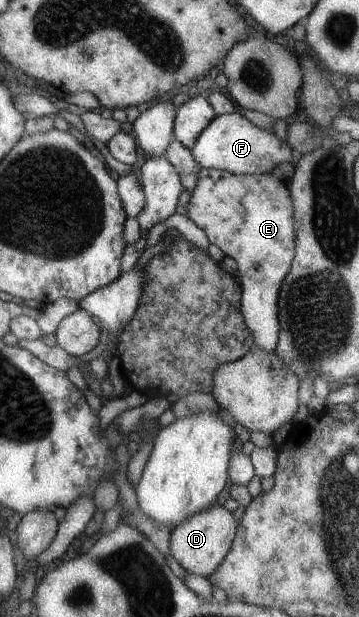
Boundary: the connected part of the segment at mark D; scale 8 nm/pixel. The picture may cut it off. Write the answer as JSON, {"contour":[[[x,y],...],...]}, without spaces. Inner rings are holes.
{"contour":[[[212,503],[202,511],[177,523],[169,532],[169,553],[184,569],[200,577],[207,575],[222,561],[235,536],[236,522],[232,512]]]}

